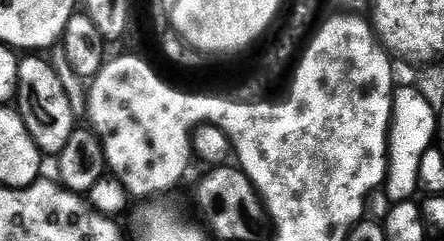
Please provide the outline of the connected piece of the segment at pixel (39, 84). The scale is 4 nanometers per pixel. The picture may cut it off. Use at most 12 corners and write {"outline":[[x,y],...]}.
{"outline":[[20,57],[17,109],[40,151],[58,156],[77,119],[64,75]]}

